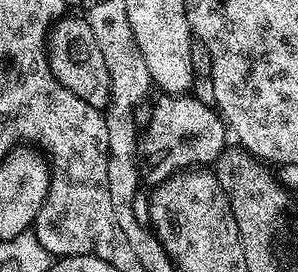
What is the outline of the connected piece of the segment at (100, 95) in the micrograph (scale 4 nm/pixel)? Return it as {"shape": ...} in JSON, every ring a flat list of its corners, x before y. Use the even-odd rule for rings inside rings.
{"shape":[[69,16,58,17,47,34,49,66,55,79,63,83,71,95,79,95,85,105,104,110,109,104,109,72,107,63,103,63,103,51,99,51,99,43,95,43,95,31,91,31,88,20,84,16]]}

